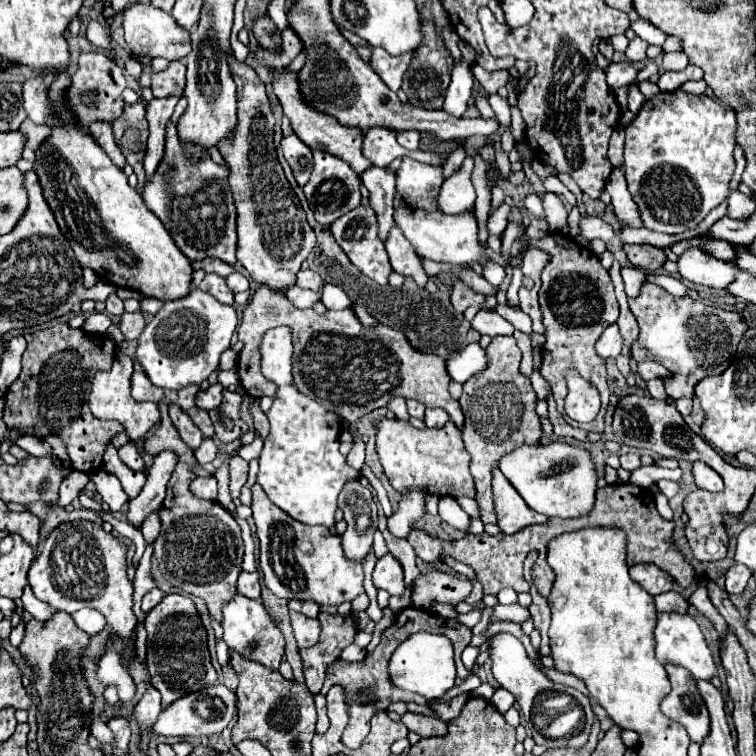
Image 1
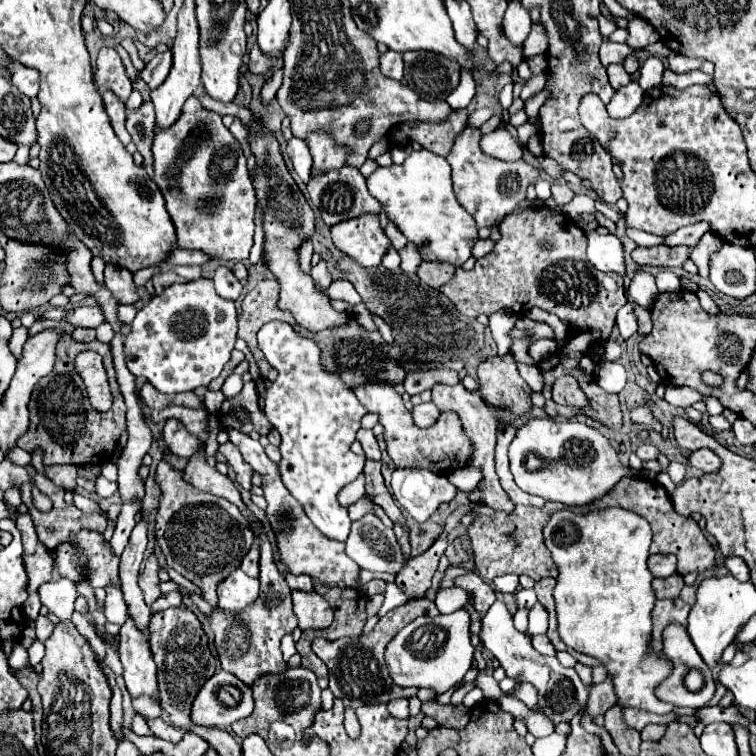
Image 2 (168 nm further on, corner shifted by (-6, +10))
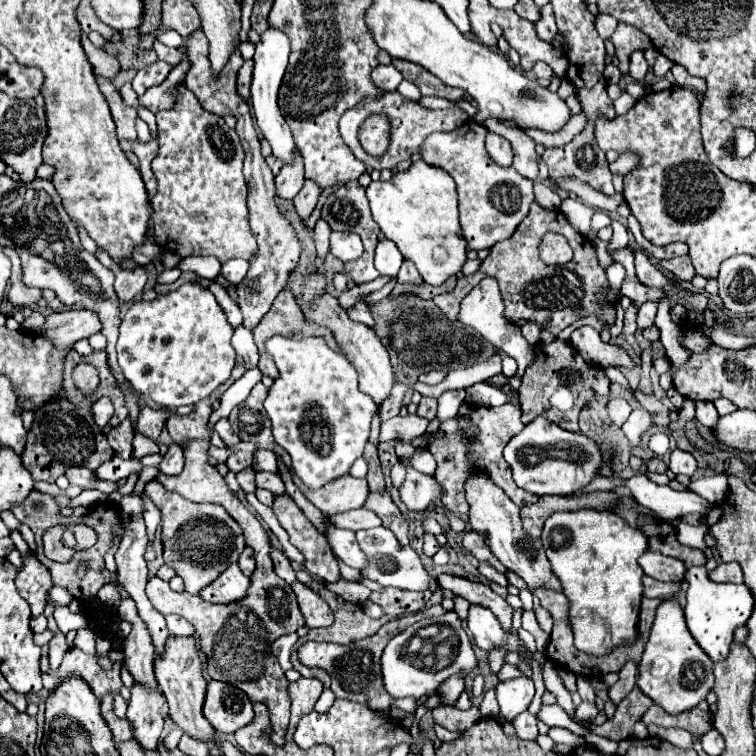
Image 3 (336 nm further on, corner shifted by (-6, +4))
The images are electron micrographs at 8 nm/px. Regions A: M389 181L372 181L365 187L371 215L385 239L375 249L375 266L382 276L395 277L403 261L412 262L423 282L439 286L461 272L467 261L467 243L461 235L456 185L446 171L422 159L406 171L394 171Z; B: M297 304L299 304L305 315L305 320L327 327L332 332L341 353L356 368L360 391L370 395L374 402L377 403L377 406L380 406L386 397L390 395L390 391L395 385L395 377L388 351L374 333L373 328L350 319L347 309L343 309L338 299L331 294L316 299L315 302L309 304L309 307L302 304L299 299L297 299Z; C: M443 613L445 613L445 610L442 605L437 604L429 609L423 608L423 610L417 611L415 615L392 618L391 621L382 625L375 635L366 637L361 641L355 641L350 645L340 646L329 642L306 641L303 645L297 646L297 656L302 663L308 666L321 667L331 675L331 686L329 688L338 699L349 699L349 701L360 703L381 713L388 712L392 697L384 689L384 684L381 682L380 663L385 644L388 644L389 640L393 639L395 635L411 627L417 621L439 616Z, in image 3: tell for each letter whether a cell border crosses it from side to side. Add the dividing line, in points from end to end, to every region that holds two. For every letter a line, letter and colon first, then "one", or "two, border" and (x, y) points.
A: two, border (385, 238), (388, 238), (395, 245), (405, 260)
B: one
C: one

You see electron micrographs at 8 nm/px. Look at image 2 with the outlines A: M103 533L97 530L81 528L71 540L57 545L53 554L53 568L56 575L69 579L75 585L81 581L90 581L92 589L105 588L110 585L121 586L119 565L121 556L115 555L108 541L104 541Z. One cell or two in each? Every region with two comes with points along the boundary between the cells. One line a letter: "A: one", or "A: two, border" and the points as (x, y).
A: one

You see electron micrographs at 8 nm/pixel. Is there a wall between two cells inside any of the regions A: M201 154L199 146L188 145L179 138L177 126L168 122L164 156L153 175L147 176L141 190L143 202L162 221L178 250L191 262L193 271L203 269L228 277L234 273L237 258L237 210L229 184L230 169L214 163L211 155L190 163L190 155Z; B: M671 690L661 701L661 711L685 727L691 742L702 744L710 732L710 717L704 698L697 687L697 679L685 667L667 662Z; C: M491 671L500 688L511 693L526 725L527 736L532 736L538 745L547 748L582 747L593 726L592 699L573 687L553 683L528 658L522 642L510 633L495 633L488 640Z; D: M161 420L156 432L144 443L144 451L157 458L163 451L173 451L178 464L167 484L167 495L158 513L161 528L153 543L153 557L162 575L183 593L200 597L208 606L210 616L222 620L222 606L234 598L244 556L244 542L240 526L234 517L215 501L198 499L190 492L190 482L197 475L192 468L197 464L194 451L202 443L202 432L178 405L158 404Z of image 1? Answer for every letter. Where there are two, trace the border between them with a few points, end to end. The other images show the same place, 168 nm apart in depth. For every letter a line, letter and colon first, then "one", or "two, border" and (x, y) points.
A: two, border (191, 262), (211, 256), (233, 266)
B: one
C: one
D: two, border (169, 406), (167, 413), (177, 431), (177, 435), (193, 452)

